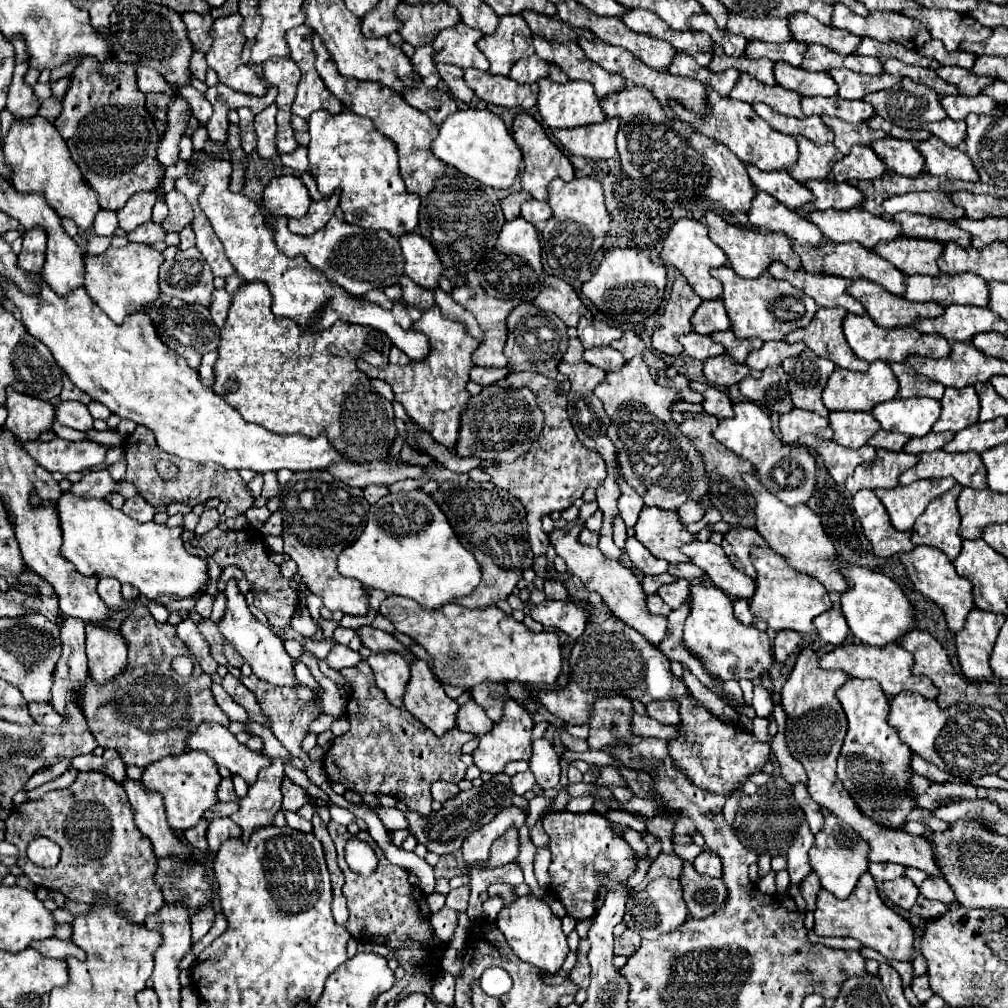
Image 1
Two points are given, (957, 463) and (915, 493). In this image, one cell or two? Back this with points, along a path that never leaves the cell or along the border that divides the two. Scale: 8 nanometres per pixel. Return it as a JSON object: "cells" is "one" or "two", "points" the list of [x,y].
{"cells":"two","points":[[899,485],[906,487],[910,484],[913,484],[914,482],[917,482],[918,480],[944,479],[949,477],[952,477],[957,483]]}

